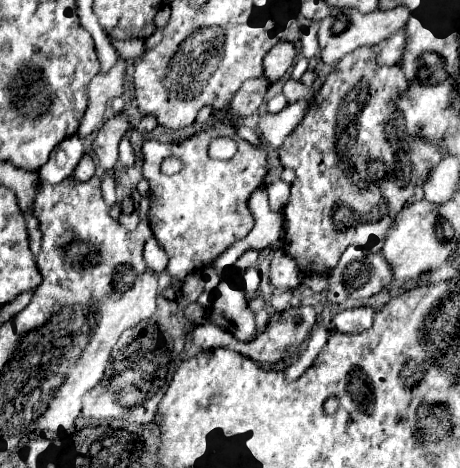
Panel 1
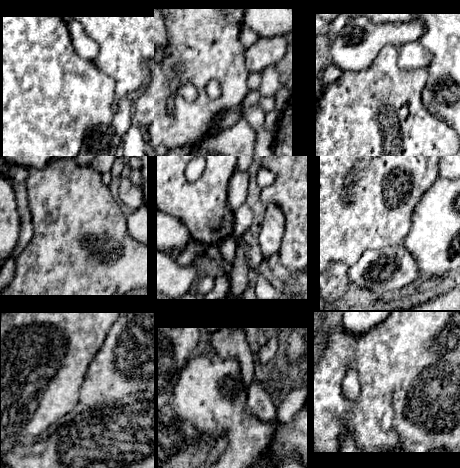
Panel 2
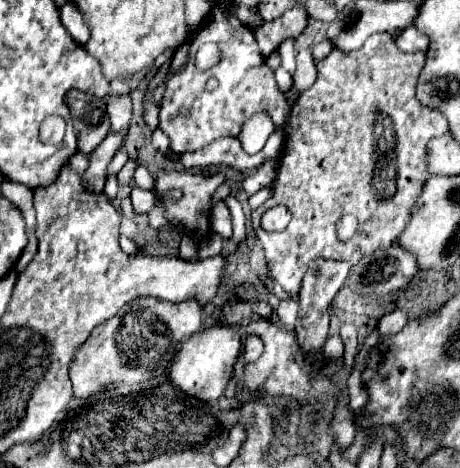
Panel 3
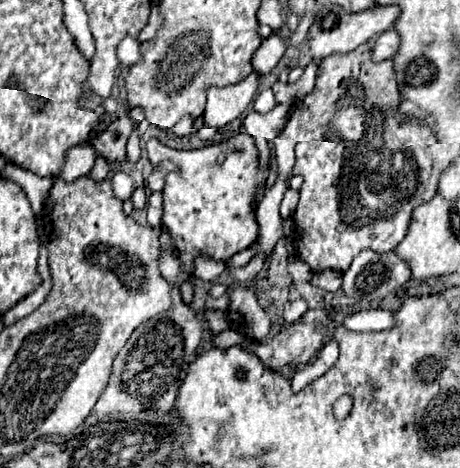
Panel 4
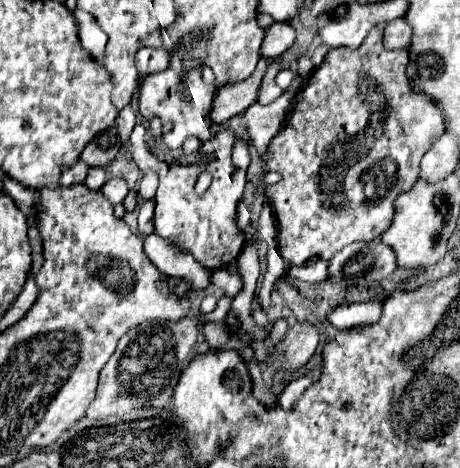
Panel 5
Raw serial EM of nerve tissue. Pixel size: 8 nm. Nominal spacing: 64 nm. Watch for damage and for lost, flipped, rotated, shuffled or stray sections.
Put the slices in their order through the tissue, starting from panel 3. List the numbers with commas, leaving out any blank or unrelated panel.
3, 2, 5, 4, 1

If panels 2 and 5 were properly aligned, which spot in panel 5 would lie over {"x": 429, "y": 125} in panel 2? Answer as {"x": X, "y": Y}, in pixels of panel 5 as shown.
{"x": 415, "y": 101}

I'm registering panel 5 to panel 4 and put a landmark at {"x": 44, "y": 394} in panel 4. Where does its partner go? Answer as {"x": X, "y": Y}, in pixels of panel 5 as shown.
{"x": 36, "y": 403}

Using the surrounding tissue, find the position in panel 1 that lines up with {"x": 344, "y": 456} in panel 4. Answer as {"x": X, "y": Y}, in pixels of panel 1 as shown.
{"x": 331, "y": 455}

